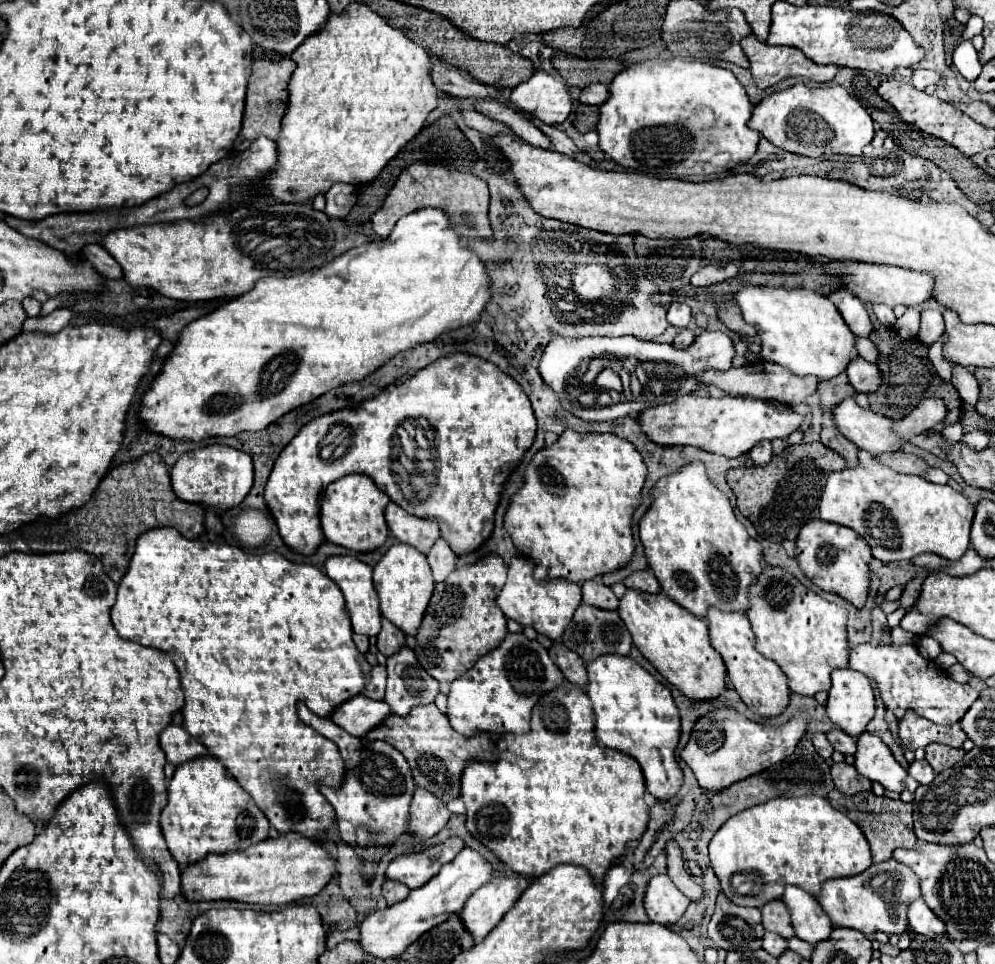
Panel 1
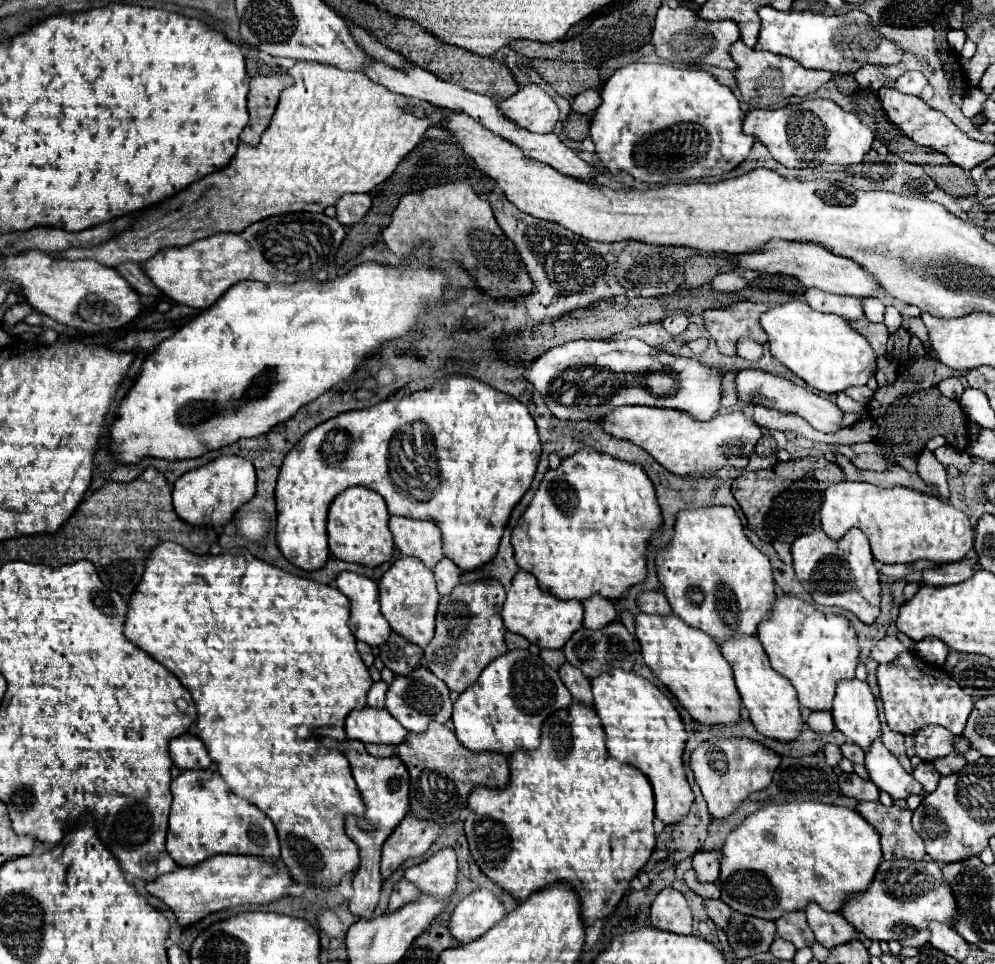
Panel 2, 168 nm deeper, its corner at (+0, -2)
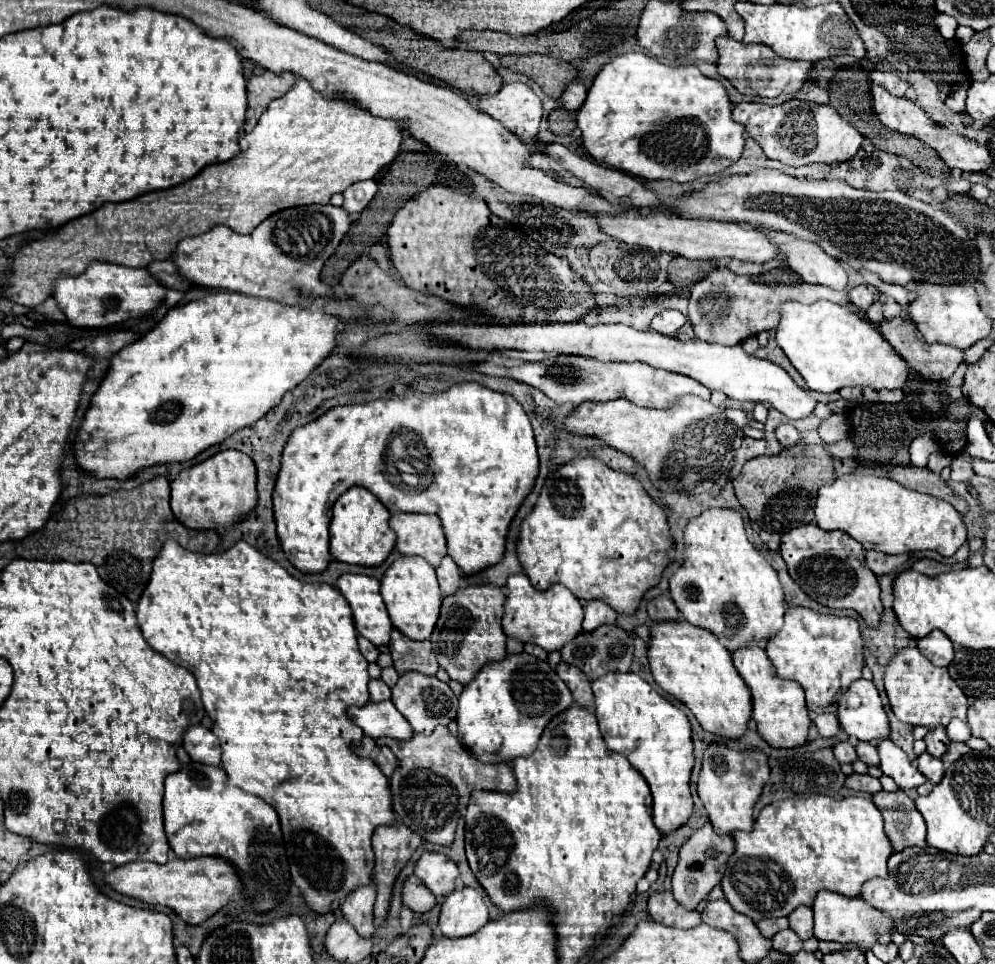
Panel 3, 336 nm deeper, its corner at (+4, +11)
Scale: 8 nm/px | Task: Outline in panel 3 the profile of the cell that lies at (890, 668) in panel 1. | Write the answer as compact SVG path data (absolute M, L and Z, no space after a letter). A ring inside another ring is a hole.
M906 647L894 653L884 671L884 687L892 711L902 723L924 725L924 727L936 727L936 725L946 727L952 717L966 719L968 699L964 691L952 681L946 667L932 665L916 647Z

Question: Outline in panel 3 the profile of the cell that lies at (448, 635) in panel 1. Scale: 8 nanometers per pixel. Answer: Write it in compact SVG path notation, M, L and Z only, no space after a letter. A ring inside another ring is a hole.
M470 585L470 587L460 587L456 593L446 595L442 601L442 609L440 609L440 617L438 623L434 627L434 633L430 637L432 647L434 647L434 655L438 657L438 663L442 669L446 669L446 673L450 675L450 679L466 685L474 679L474 675L488 663L488 661L498 661L506 657L506 635L502 631L502 615L504 615L504 591L498 585Z

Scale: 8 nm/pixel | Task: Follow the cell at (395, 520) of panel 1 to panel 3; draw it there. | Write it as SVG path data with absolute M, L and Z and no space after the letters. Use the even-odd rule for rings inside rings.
M398 513L390 517L396 533L396 549L404 555L420 555L432 567L438 567L446 555L446 539L440 519L426 513Z

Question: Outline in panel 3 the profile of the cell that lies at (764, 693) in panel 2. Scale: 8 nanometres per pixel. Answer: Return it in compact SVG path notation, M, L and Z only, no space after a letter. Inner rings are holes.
M752 641L742 649L732 651L732 661L744 683L752 693L752 717L758 725L758 733L772 747L798 747L808 741L808 729L812 725L810 713L804 701L804 691L794 681L780 679L770 663L762 643Z

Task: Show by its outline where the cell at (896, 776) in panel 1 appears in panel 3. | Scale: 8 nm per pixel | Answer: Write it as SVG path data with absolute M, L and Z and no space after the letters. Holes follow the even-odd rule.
M878 739L876 749L880 755L882 773L890 775L900 789L912 789L926 781L926 777L916 769L916 765L906 757L906 753L890 739Z

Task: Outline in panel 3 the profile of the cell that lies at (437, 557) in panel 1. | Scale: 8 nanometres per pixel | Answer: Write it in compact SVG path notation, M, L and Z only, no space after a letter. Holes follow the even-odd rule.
M444 555L440 567L436 569L436 575L438 575L438 583L440 583L442 593L444 593L444 595L450 595L450 593L456 591L456 587L460 585L462 571L460 571L460 567L458 567L448 555Z

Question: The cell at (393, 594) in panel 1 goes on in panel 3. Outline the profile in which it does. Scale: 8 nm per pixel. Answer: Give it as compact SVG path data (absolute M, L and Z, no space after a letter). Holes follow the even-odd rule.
M400 555L384 573L380 581L380 595L386 603L392 625L410 639L430 639L432 629L440 615L442 591L436 581L434 567L418 555Z

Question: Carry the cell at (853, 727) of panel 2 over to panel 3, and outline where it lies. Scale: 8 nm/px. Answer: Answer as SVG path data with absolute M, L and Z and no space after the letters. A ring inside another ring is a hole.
M868 679L854 681L838 701L840 727L858 741L878 741L888 737L888 717L882 709L878 689Z

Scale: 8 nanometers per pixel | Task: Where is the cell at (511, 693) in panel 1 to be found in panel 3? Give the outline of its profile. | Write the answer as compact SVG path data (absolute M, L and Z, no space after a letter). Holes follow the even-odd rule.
M526 651L506 655L502 661L486 663L484 669L476 673L476 679L472 679L460 693L456 715L458 739L474 753L476 759L484 763L510 763L520 755L530 755L536 749L546 723L560 711L568 709L572 703L574 699L570 689L562 679L558 679L548 661L540 661L534 655L528 655Z

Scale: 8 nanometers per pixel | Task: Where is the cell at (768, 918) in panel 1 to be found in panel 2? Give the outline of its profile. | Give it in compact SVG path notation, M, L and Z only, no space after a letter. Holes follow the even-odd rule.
M788 912L786 916L782 916L782 920L776 920L776 928L778 928L778 936L790 940L796 948L808 948L816 942L804 912Z

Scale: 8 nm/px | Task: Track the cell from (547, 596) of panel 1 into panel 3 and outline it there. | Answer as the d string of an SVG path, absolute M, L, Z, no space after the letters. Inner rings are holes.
M524 573L508 577L506 583L506 605L502 627L510 637L520 639L522 643L540 645L544 651L560 651L564 643L574 639L582 631L584 611L580 599L576 599L564 585L552 585L546 591L538 591L530 585L530 579Z

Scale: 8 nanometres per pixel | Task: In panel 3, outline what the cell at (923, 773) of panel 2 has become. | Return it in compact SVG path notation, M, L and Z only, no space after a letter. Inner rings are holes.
M928 751L922 753L922 755L916 759L916 763L918 763L918 771L920 771L928 781L932 781L934 785L942 779L942 775L944 775L944 763L942 763L940 759L930 757Z

